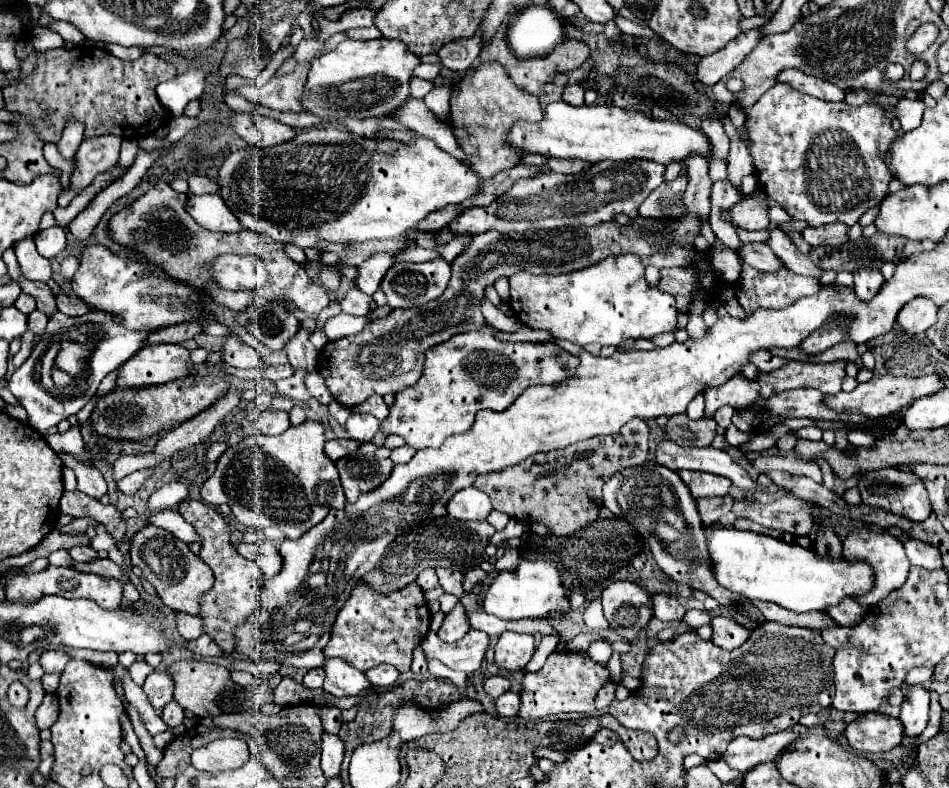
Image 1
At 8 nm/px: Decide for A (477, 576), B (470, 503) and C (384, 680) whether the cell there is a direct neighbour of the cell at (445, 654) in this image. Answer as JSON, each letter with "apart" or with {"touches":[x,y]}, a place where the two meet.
{"A":"apart","B":"apart","C":"apart"}

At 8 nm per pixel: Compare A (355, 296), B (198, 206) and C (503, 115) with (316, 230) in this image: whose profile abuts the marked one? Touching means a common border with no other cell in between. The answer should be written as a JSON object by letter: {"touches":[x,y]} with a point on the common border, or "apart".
{"A":"apart","B":{"touches":[231,211]},"C":{"touches":[475,171]}}

